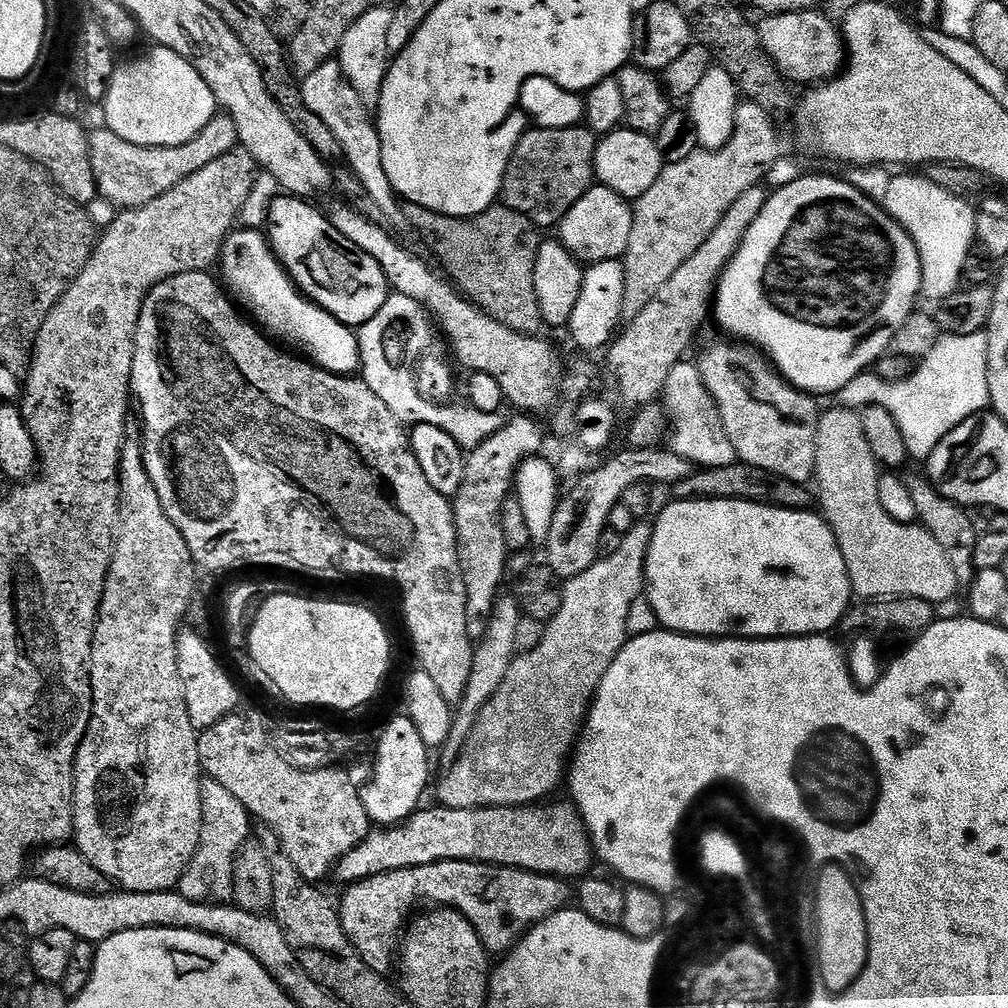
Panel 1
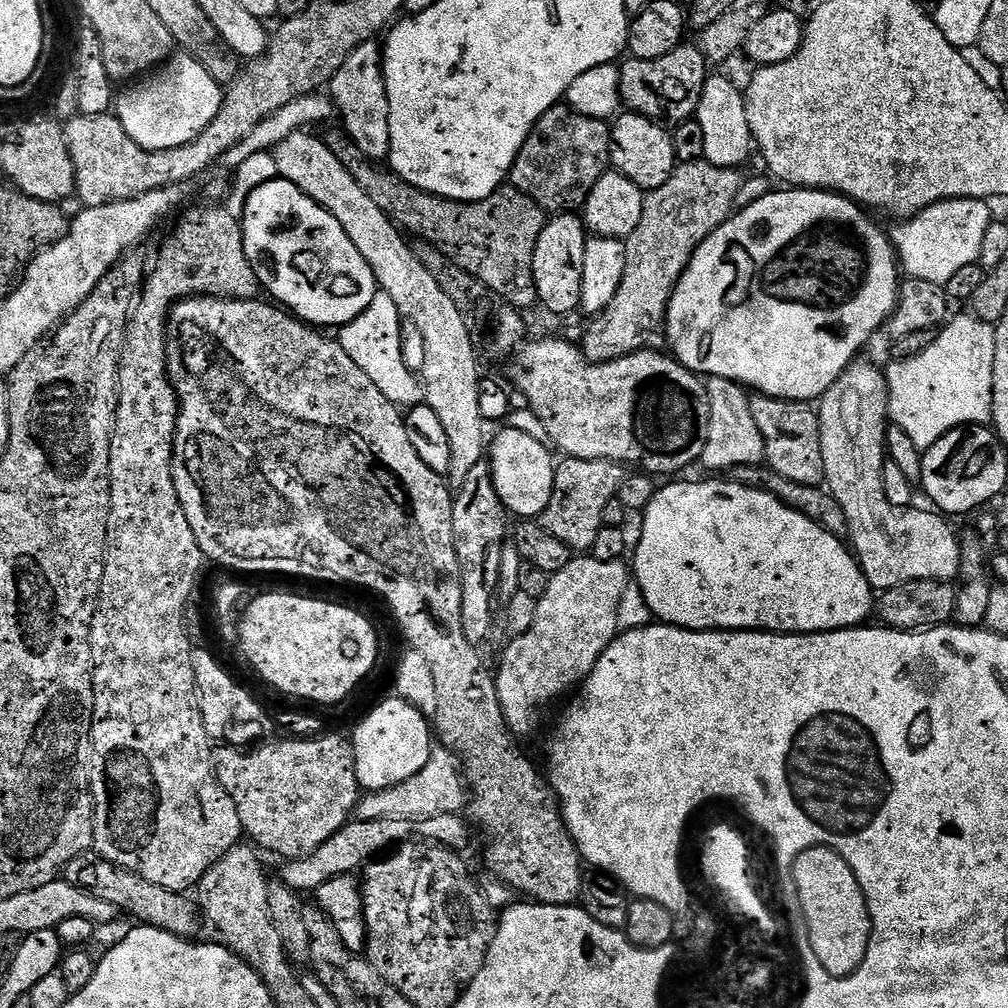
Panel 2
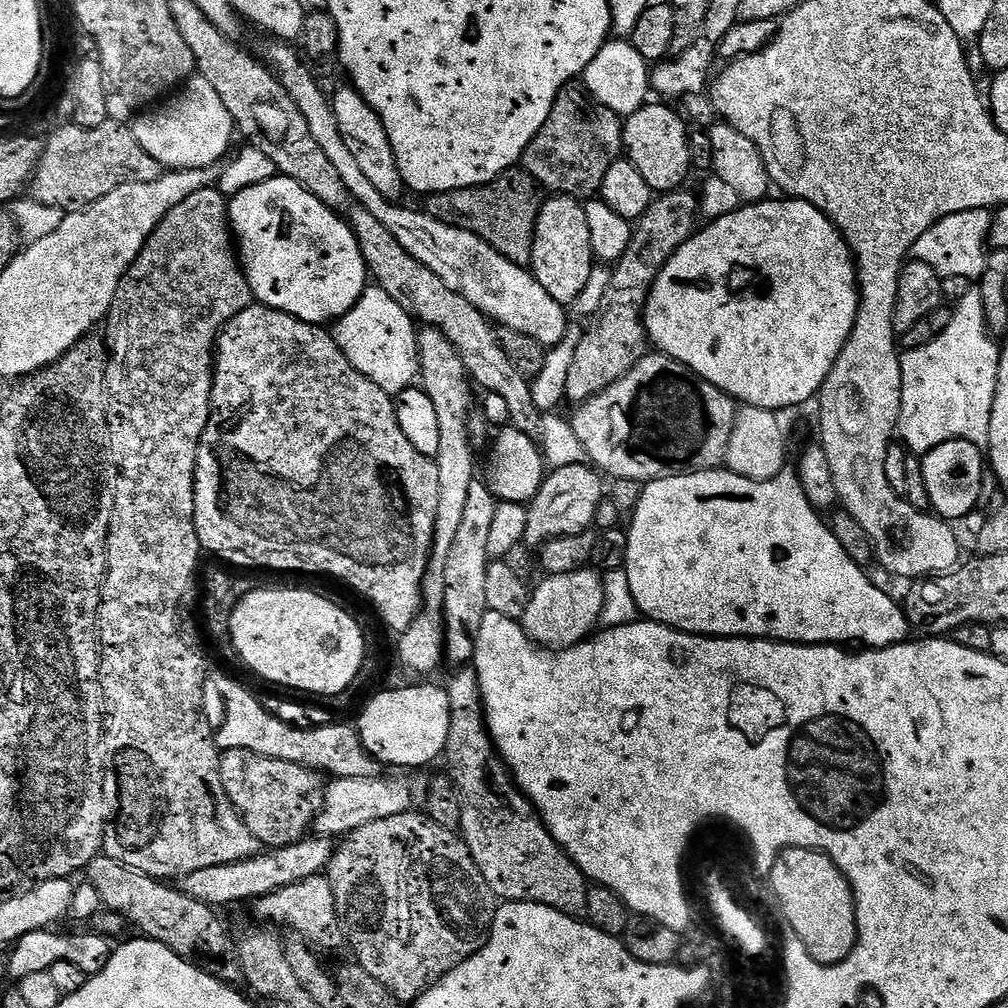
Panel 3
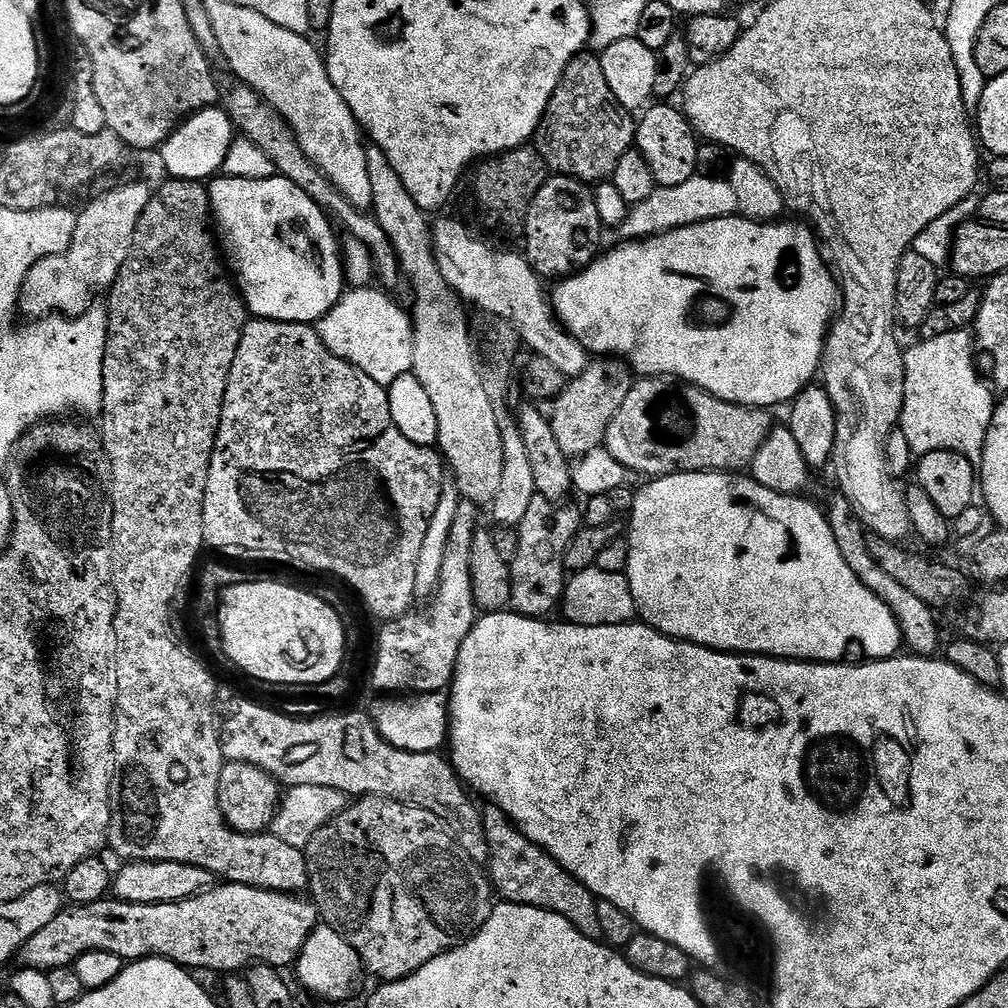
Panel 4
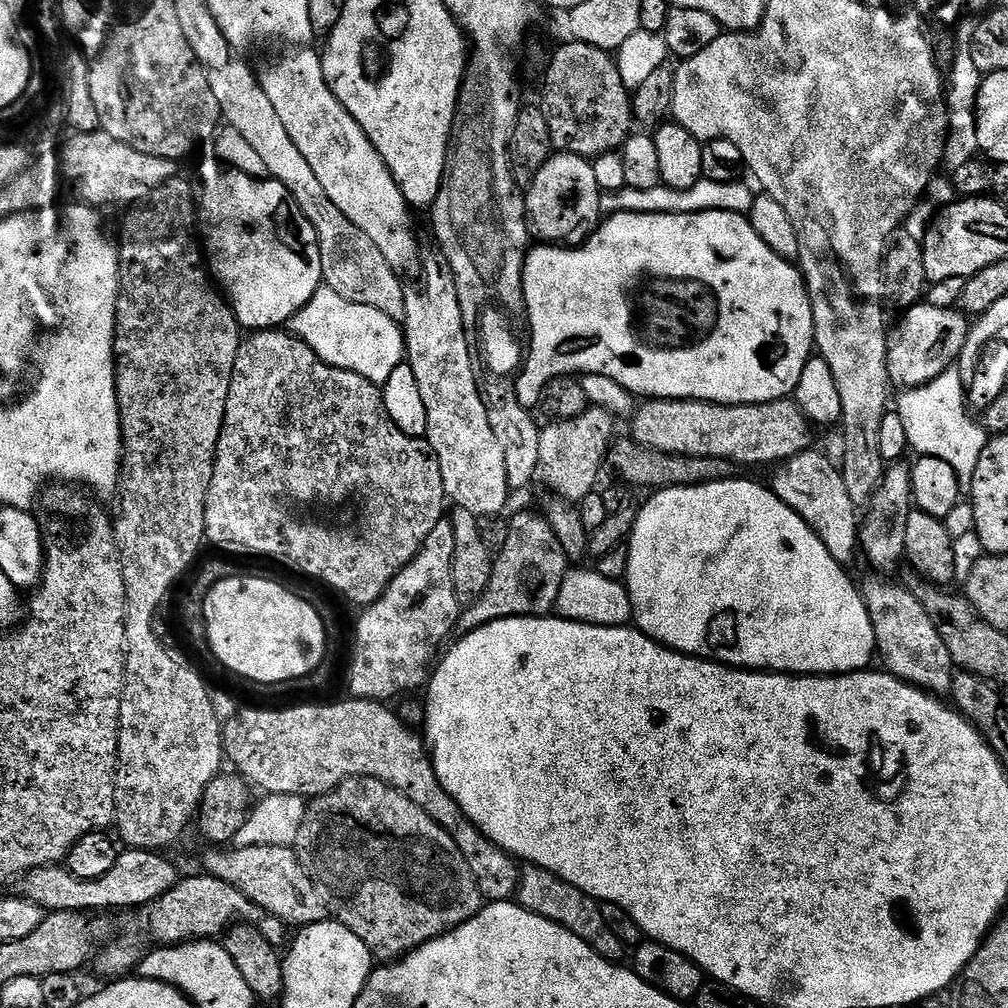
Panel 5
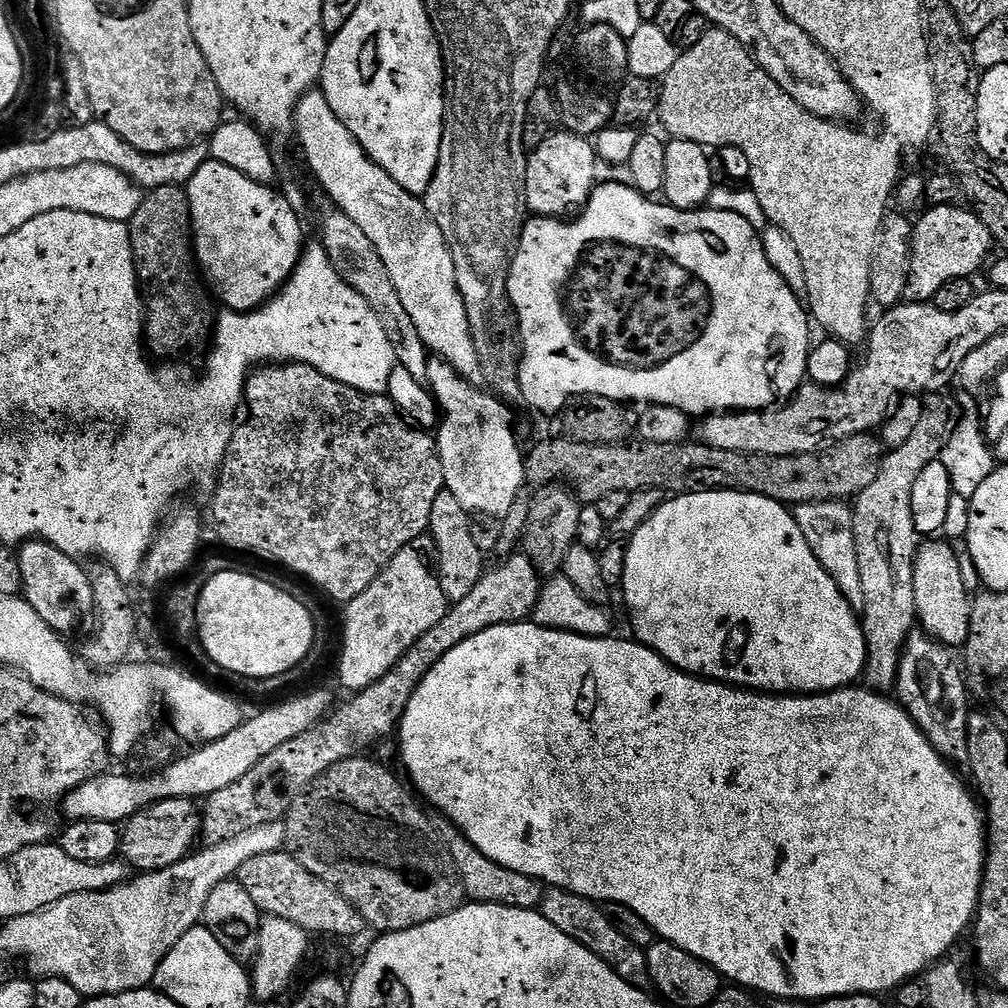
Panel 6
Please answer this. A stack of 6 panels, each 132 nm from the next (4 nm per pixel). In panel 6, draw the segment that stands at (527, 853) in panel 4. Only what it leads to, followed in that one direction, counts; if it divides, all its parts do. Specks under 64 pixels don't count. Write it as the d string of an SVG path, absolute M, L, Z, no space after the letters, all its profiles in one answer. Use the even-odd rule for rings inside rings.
M549 887L544 894L542 911L550 922L554 922L554 926L558 926L558 930L562 930L562 934L572 936L582 946L586 946L590 954L602 958L626 982L637 986L649 983L645 949L637 948L630 942L630 938L620 933L610 923L605 909L597 901L588 900L585 896L568 892L564 888Z

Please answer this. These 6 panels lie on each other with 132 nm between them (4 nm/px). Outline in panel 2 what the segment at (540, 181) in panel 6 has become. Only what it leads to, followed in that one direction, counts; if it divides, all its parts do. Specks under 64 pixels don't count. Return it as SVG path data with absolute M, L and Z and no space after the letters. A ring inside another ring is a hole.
M556 214L545 223L542 234L538 234L538 246L534 246L534 286L536 299L548 312L556 316L568 316L572 311L579 309L580 299L583 294L583 263L585 261L586 246L589 233L584 227L584 221L576 214Z

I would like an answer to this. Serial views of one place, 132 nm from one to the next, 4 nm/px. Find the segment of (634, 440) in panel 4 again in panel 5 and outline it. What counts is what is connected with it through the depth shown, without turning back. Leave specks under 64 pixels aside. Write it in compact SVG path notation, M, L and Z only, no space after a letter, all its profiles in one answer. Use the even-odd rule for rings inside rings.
M791 399L765 404L711 404L705 400L653 400L641 403L631 417L631 439L644 448L679 456L709 456L743 464L789 460L813 447L813 425Z

